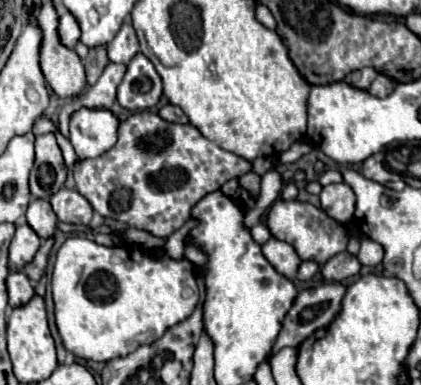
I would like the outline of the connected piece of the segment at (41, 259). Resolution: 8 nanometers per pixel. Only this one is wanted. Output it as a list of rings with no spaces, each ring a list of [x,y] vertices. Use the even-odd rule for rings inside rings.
[[[52,238],[42,242],[38,254],[34,256],[34,262],[30,262],[30,266],[26,266],[24,272],[26,272],[26,276],[28,276],[32,282],[38,282],[38,280],[44,276],[44,272],[46,272],[46,260],[48,260],[50,248],[52,248]]]

